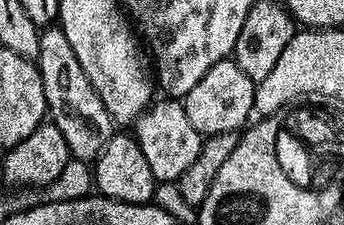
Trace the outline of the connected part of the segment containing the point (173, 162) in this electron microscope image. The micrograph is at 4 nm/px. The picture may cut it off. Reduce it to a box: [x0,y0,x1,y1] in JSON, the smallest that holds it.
[134,97,202,184]

